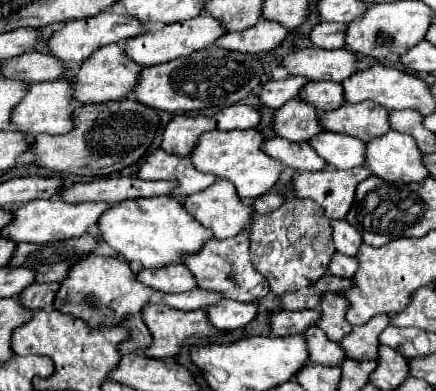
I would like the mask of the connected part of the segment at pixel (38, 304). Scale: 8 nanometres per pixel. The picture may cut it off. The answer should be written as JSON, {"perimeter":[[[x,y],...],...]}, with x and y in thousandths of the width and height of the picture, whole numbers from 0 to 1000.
{"perimeter":[[[71,726],[39,762],[62,793],[103,793],[117,788],[131,737],[135,726]]]}

